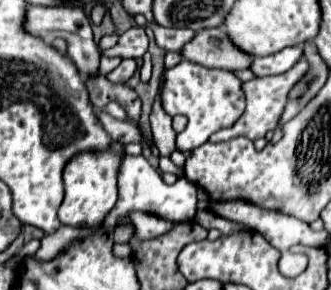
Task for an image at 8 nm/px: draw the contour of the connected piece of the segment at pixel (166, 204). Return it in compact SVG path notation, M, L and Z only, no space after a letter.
M122 155L120 171L118 171L118 203L114 209L106 216L103 225L116 227L119 217L129 215L132 209L138 209L146 213L152 213L160 219L168 221L184 221L184 219L194 219L196 215L196 185L192 185L186 177L180 177L174 185L166 185L160 177L160 173L144 159L144 155Z

